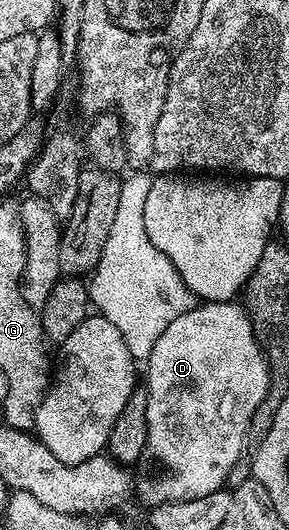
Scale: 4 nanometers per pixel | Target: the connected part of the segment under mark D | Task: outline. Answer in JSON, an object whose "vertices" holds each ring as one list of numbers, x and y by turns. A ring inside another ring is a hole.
{"vertices":[[205,301,192,307,190,311,182,311,179,317,175,317,171,321,171,325,167,325,167,329,159,337,159,341,155,341,147,360,147,366,149,368,145,371,145,379,143,375,143,390,147,393,147,451,150,456,153,454,165,466,165,471,169,475,159,476,154,483,149,479,143,480,142,483,140,480,135,487,136,494,138,496,141,494,142,501,147,505,146,508,152,509,158,507,160,503,195,501,195,497,207,497,211,493,222,490,228,484,231,465,235,465,235,461,239,461,239,453,246,450,251,417,255,413,255,409,259,409,263,397,269,391,271,382,269,360,255,337,253,322,249,320,248,311,237,301,227,303]]}

